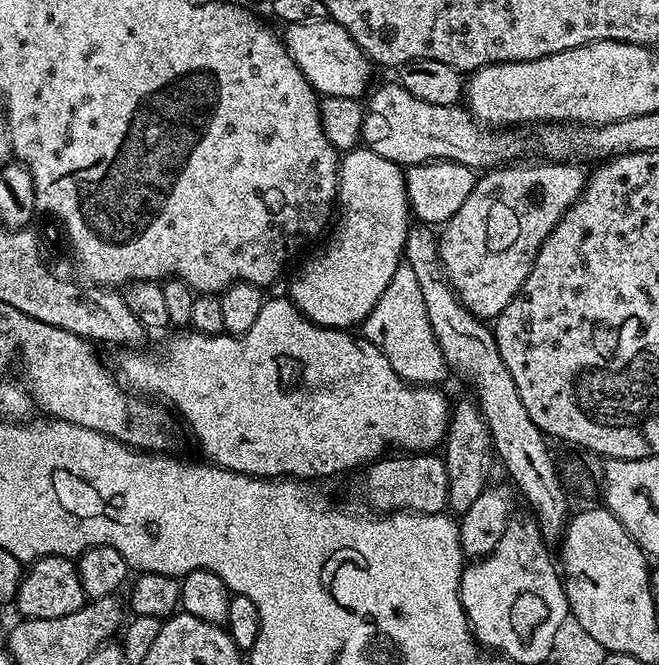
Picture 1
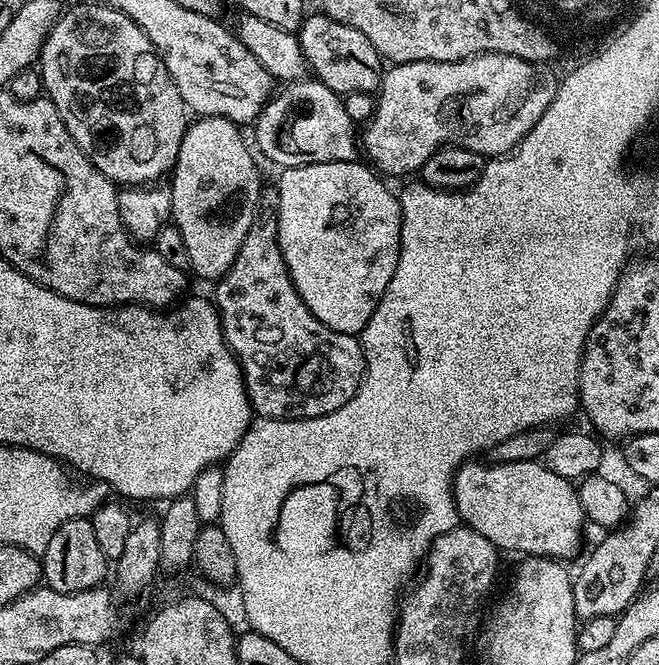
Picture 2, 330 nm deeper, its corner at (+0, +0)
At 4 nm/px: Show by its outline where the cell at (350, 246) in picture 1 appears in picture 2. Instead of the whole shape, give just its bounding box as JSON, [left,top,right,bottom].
[274,162,400,334]

